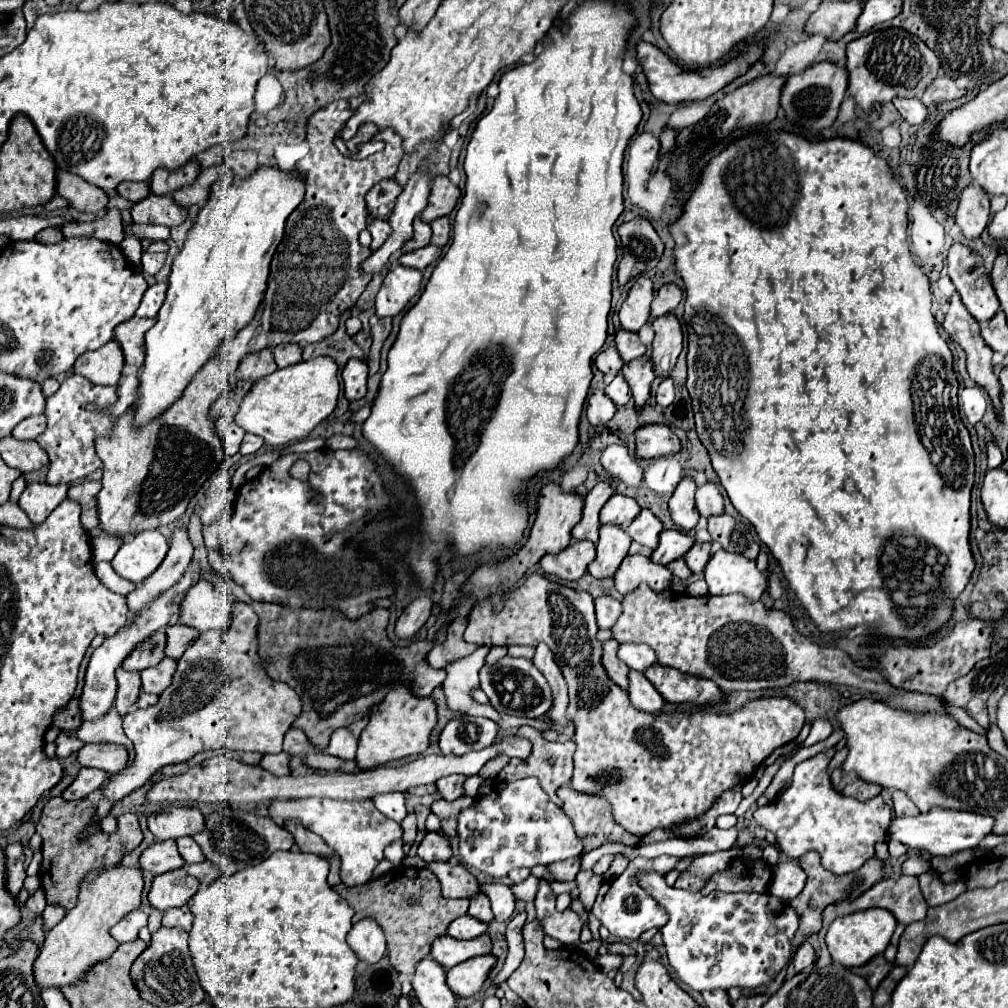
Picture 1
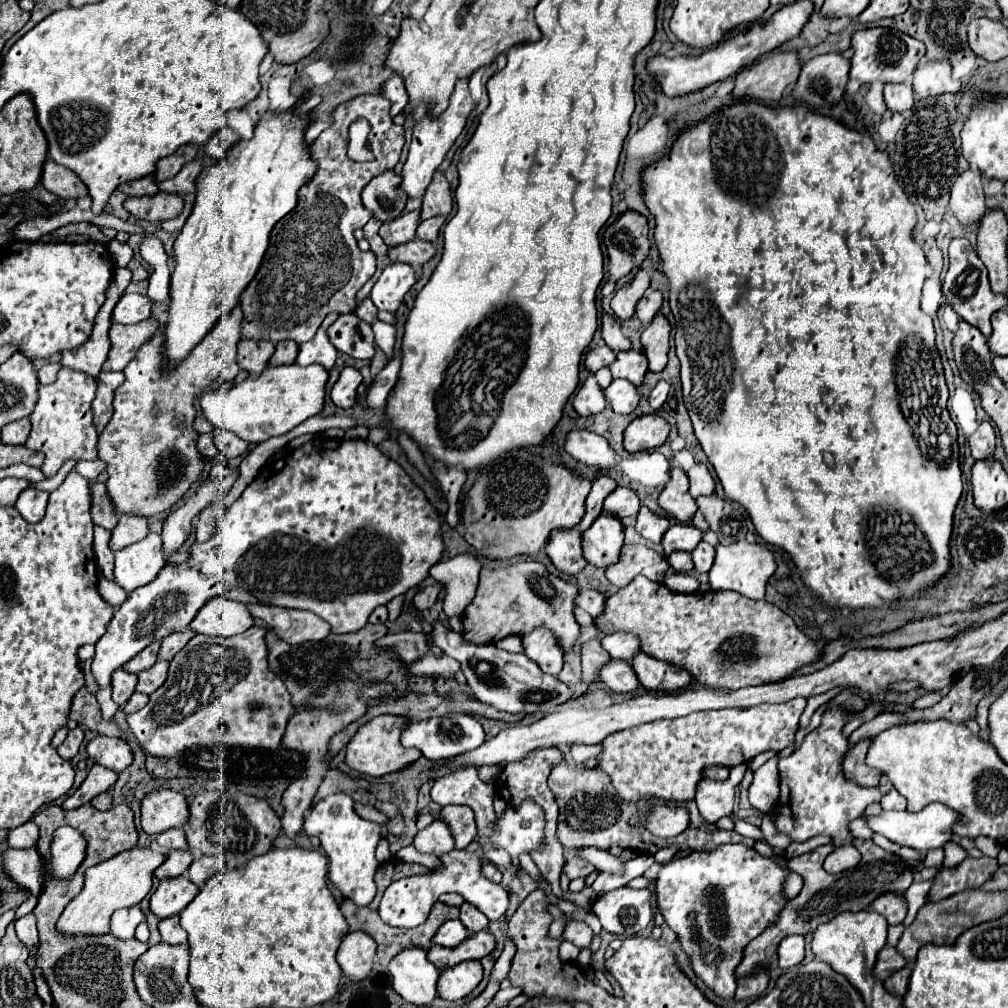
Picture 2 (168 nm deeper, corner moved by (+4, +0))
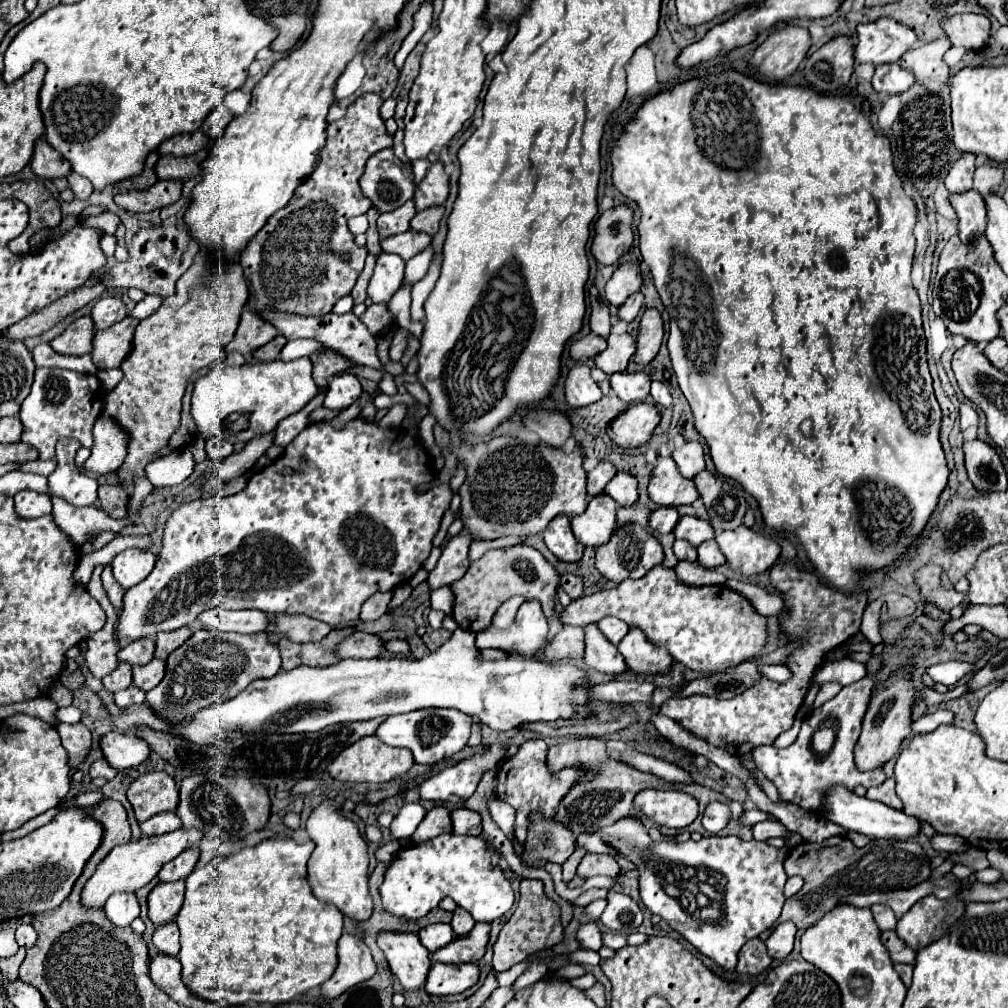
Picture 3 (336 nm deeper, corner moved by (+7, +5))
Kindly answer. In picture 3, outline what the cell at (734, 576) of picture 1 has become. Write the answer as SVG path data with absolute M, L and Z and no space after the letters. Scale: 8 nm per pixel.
M745 525L719 533L715 541L725 555L731 571L737 571L741 575L757 575L767 571L773 567L781 553L781 547L775 541L763 533L747 529Z

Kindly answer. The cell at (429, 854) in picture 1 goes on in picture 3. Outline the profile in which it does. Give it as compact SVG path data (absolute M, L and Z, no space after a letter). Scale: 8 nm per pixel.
M433 807L425 819L419 823L419 827L415 829L415 833L411 835L411 839L415 843L427 843L437 835L449 833L451 831L451 819L449 819L449 809L445 807Z

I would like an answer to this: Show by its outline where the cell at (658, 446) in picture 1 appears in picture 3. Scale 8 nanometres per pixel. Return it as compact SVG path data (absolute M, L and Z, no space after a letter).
M637 403L609 425L609 437L617 447L641 447L651 439L659 421L661 415L653 403Z

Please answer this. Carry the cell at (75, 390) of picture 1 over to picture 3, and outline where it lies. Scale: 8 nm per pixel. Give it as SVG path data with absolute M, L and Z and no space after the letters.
M37 369L31 393L23 401L21 411L19 411L19 419L23 421L21 441L33 445L39 451L39 459L41 461L53 459L53 455L55 455L55 443L61 437L77 439L81 443L81 447L91 449L93 447L93 435L91 435L93 421L103 411L103 399L97 395L97 391L99 391L99 383L97 383L95 375L83 375L83 373L77 373L77 371L69 371L69 369Z

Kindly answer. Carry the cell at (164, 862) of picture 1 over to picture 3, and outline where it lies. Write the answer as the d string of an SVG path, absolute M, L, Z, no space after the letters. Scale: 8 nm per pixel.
M189 847L183 853L179 853L173 861L169 861L167 865L163 865L163 869L159 871L159 879L161 881L177 881L177 879L185 879L197 865L199 859L199 849L197 847Z

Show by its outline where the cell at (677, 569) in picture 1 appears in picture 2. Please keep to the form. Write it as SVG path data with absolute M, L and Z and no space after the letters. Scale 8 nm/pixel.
M674 552L668 556L668 562L676 572L690 572L694 568L690 552Z

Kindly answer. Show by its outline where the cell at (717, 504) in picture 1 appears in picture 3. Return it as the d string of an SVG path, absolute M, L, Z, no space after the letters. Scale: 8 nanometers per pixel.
M697 441L685 443L681 449L673 451L673 461L677 463L683 477L693 479L697 473L701 473L705 469L703 447Z

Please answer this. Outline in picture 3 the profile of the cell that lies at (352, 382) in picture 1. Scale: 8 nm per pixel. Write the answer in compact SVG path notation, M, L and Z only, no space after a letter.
M341 373L341 375L331 379L323 407L327 407L327 409L347 409L349 405L353 405L359 399L359 395L361 395L359 379L351 373Z

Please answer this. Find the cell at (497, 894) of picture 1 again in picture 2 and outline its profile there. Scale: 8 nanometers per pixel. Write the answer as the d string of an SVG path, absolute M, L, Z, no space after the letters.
M452 850L448 854L440 856L442 866L432 868L428 874L418 874L418 876L408 876L408 878L400 878L396 882L392 882L380 902L380 918L382 922L386 922L388 926L396 926L396 928L416 928L420 926L432 906L436 904L438 896L444 892L456 892L460 894L466 902L470 902L472 906L476 906L490 922L498 920L504 916L504 912L508 910L508 890L488 878L482 876L480 872L480 862L468 860L464 862L464 856L478 856L476 852L468 852L468 850Z

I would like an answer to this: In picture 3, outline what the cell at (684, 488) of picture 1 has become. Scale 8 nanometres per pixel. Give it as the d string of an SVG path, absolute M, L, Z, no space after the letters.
M659 457L649 481L649 497L653 503L663 507L679 507L691 505L699 497L699 493L693 481L681 477L671 457Z

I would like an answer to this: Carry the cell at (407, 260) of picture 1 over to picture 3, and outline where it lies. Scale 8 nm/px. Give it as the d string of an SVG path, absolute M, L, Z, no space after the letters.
M405 231L401 235L393 235L393 237L381 241L381 249L385 253L401 255L405 261L411 259L413 255L425 251L429 245L431 245L431 237L427 233L419 233L419 231Z

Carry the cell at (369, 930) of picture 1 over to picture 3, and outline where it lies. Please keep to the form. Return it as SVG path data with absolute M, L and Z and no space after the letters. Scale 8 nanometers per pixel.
M351 933L341 935L337 957L339 957L339 965L333 977L321 985L321 991L327 999L339 997L345 989L361 981L367 981L375 973L371 951L365 945L365 941L357 935L351 935Z

